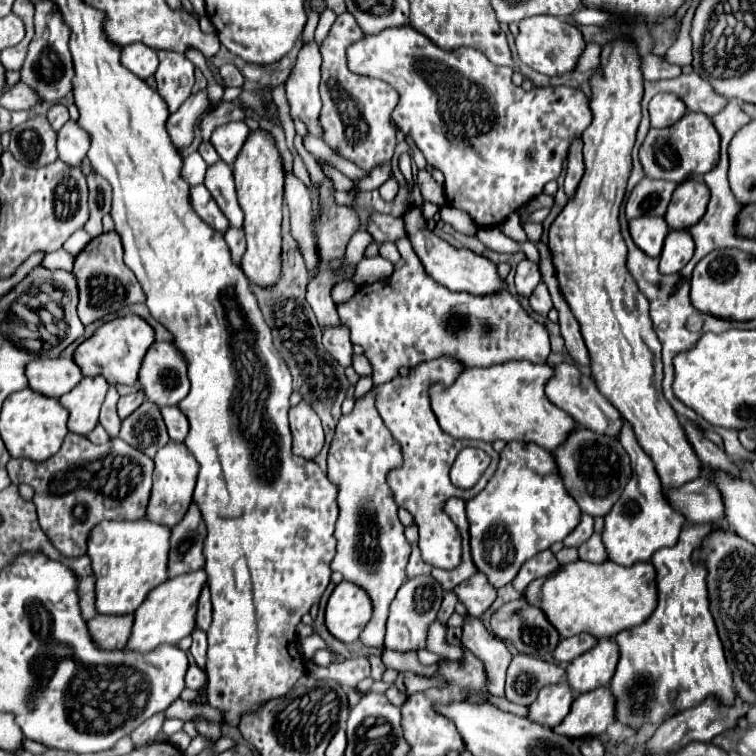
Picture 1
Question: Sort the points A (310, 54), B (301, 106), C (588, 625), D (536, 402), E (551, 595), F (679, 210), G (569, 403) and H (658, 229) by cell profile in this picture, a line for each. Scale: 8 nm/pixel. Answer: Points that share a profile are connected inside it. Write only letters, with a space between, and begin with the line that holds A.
A B
C E
D
F
G
H

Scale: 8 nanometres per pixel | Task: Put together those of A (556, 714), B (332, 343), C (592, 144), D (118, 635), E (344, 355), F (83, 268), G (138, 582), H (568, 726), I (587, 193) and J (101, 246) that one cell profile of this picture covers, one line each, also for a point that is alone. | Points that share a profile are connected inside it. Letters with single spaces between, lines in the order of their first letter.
A
B E
C I
D
F J
G
H

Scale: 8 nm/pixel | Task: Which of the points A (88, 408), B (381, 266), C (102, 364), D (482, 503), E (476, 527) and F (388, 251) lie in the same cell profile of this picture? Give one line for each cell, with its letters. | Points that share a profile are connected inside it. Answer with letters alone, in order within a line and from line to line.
A
B
C
D E
F

